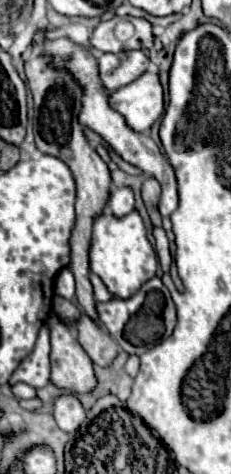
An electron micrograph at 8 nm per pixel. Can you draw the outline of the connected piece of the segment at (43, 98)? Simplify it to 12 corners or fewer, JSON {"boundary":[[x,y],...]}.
{"boundary":[[48,55],[26,61],[34,139],[76,183],[68,269],[96,319],[88,245],[108,165],[82,135],[82,87]]}

